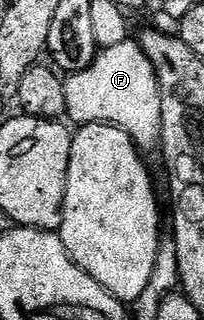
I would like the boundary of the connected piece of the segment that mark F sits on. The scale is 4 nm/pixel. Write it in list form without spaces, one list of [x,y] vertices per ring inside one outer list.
[[[128,39],[125,43],[117,43],[117,47],[99,49],[95,62],[83,73],[70,74],[63,86],[68,122],[75,121],[76,126],[115,125],[131,136],[131,141],[143,155],[160,148],[163,120],[159,80],[138,40]]]

